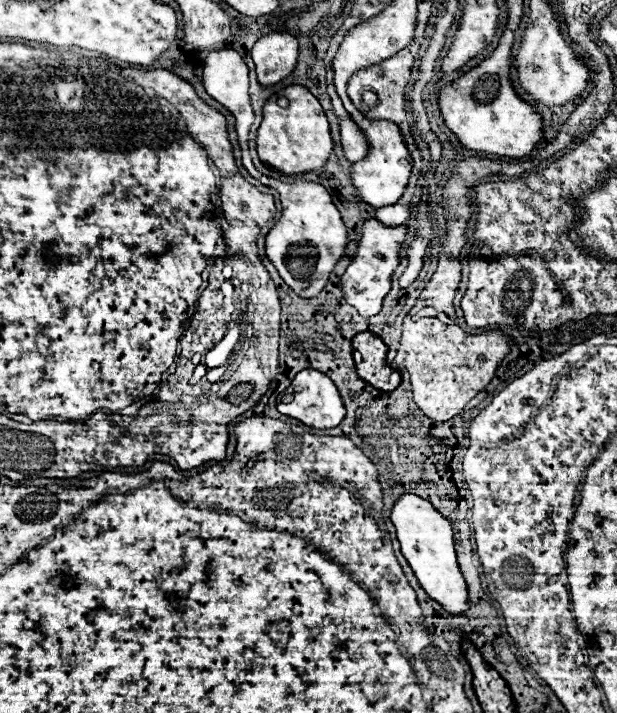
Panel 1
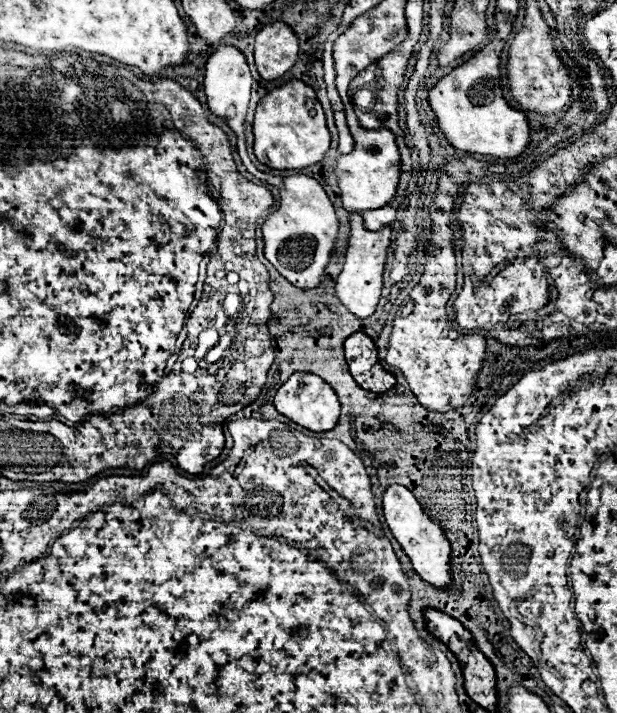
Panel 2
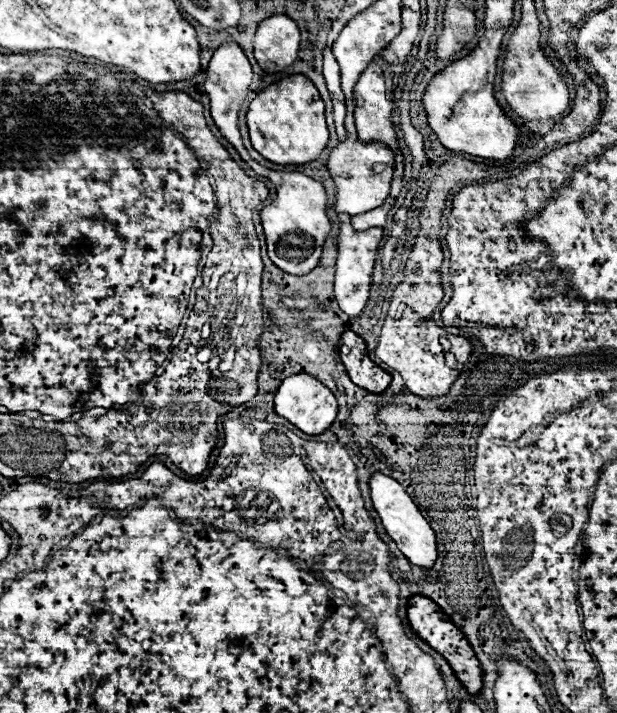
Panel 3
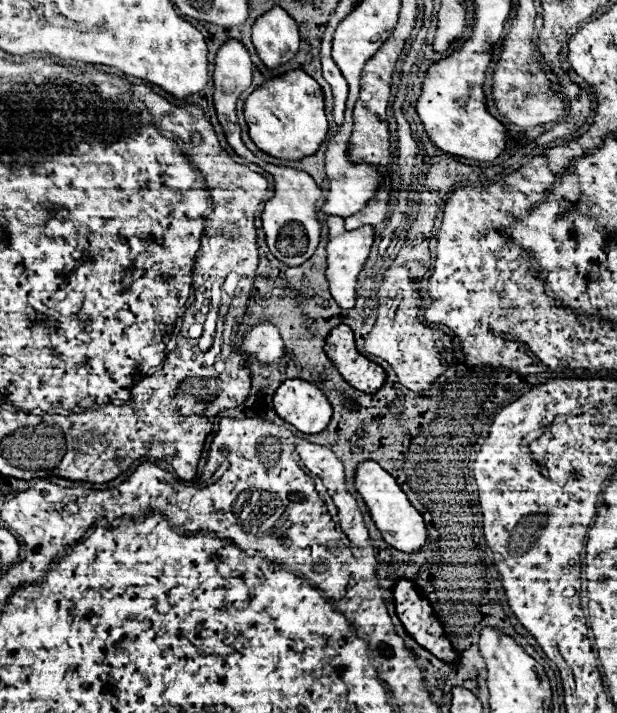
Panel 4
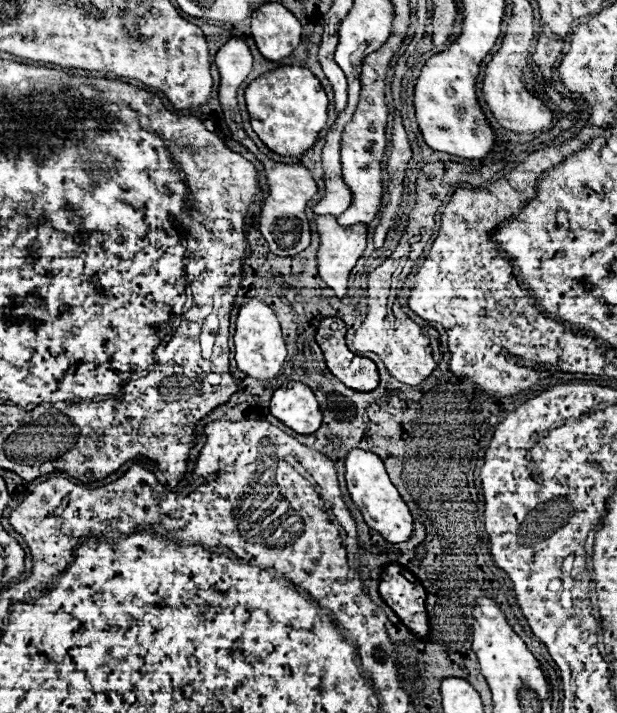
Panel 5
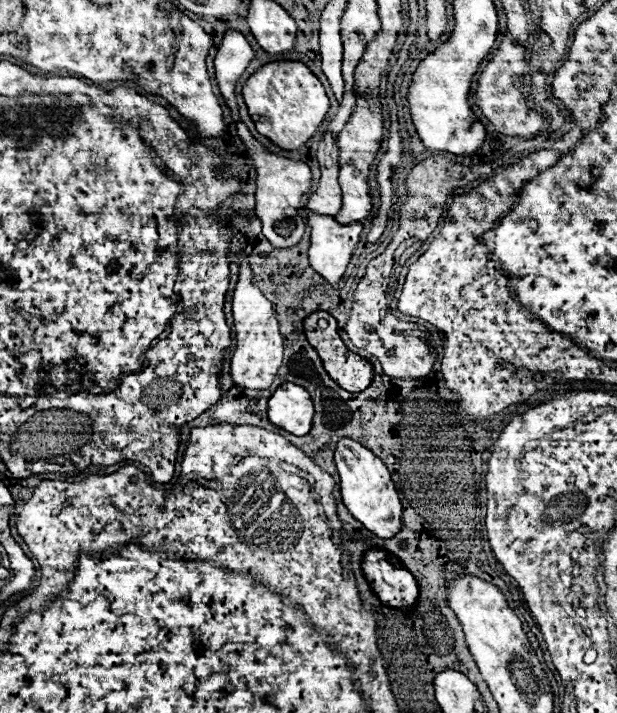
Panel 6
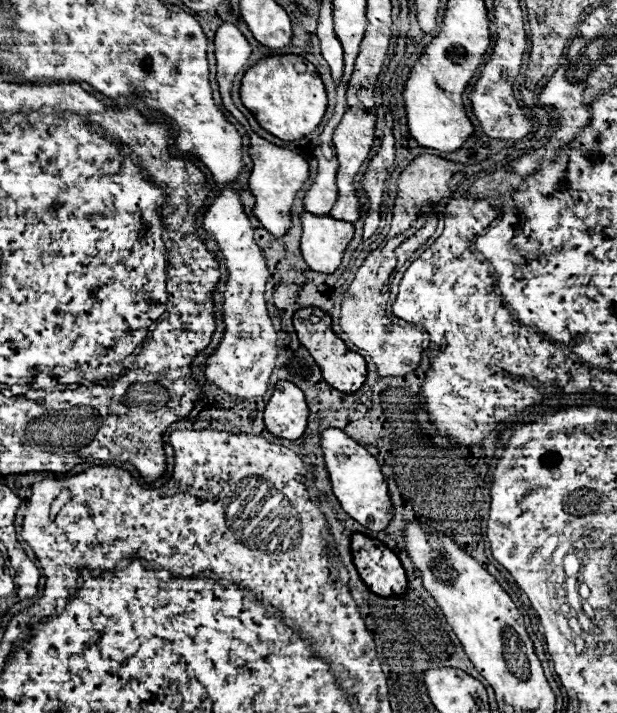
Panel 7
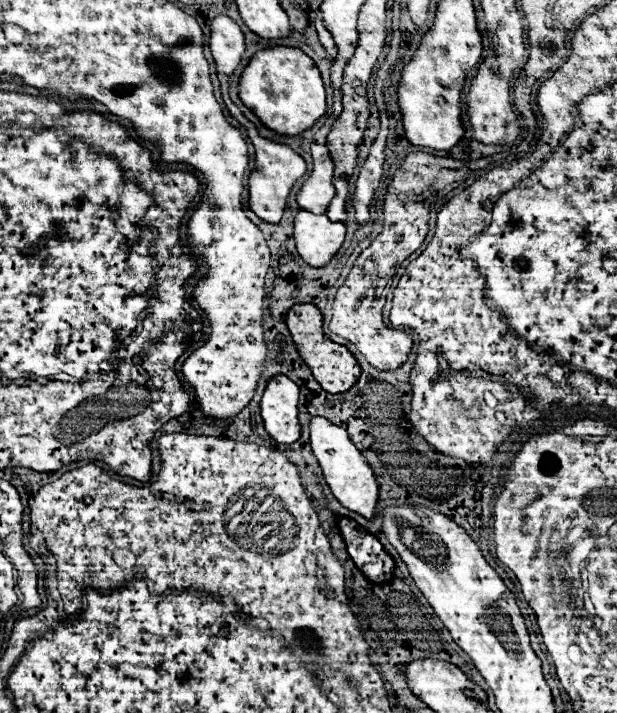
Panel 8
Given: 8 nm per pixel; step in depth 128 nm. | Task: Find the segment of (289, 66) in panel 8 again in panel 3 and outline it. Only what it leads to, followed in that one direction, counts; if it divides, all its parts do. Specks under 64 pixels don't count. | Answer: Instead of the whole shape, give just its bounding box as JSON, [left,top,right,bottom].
[246,74,328,164]

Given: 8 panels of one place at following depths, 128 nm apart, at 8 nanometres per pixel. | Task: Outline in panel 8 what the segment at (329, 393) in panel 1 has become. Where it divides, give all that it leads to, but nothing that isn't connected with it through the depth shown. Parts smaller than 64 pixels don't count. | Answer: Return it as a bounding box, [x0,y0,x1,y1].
[260,374,300,444]

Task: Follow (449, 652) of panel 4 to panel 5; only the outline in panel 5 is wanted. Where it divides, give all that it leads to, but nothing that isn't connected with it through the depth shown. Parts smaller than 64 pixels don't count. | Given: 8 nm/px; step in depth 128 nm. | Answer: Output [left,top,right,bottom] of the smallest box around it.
[380,564,428,638]

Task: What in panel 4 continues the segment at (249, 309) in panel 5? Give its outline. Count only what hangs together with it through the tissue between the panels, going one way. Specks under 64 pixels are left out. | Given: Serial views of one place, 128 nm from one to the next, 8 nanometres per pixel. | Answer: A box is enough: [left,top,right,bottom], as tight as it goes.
[240,320,284,364]

